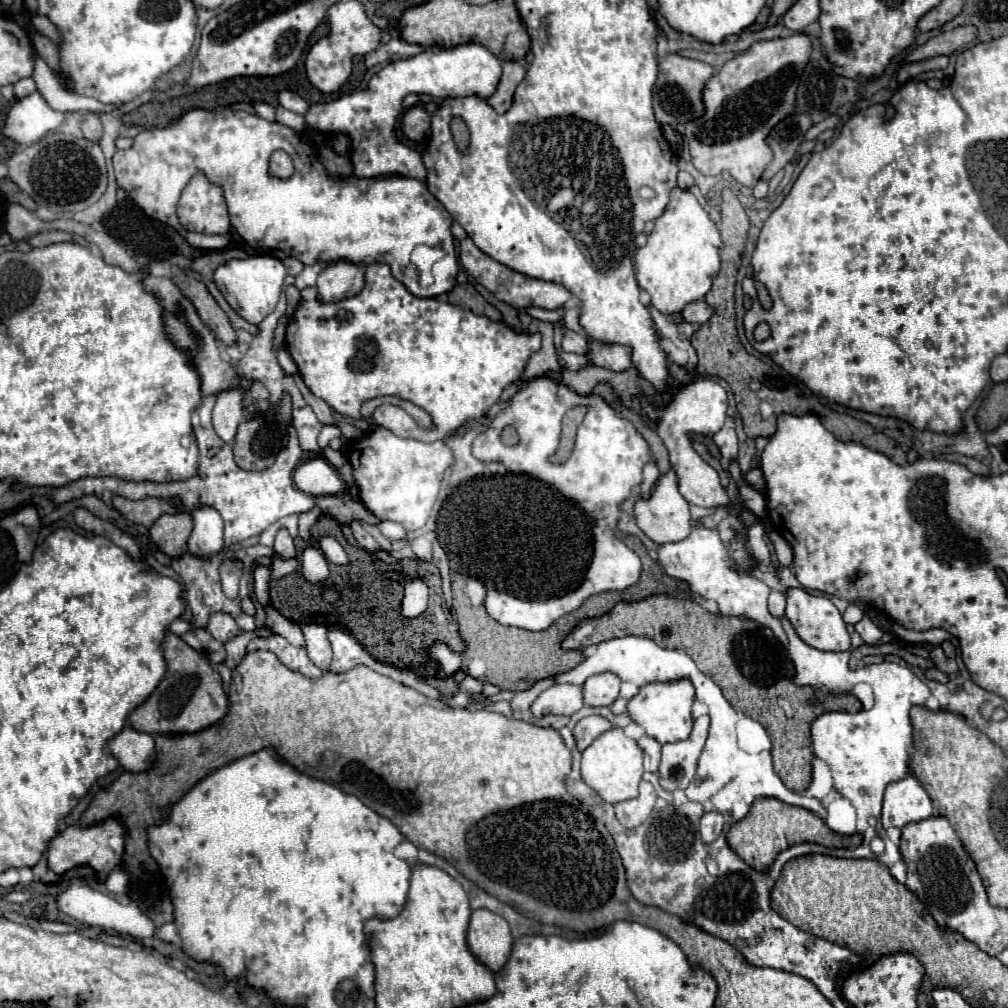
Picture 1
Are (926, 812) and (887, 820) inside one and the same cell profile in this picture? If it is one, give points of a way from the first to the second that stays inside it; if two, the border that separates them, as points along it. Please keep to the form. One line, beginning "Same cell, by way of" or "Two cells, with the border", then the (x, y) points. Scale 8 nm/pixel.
Same cell, by way of (904, 805), (887, 805)

